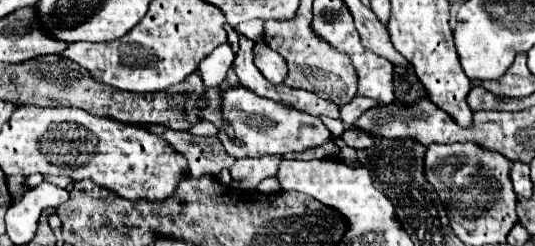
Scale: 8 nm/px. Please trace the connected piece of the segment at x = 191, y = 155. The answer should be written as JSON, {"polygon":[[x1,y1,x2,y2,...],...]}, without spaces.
{"polygon":[[140,124,140,126,160,134,160,138,164,138,176,152,186,154,190,168,188,172,194,178,202,178,206,174,216,176,222,168,230,168,234,162,234,158,224,152,216,136,202,138,202,136,192,136,188,132,168,130,168,126,152,126,152,124]]}

